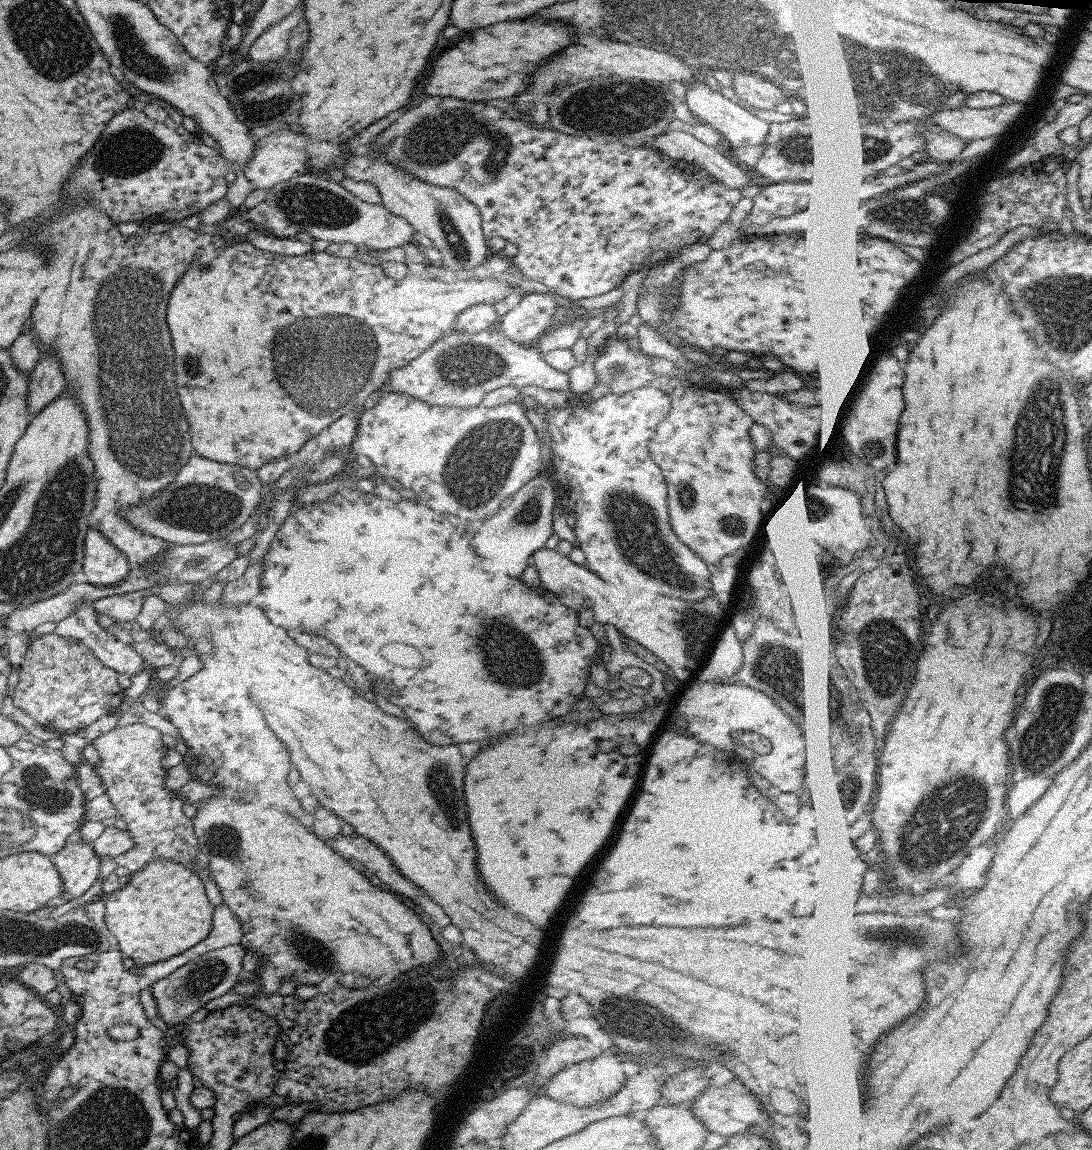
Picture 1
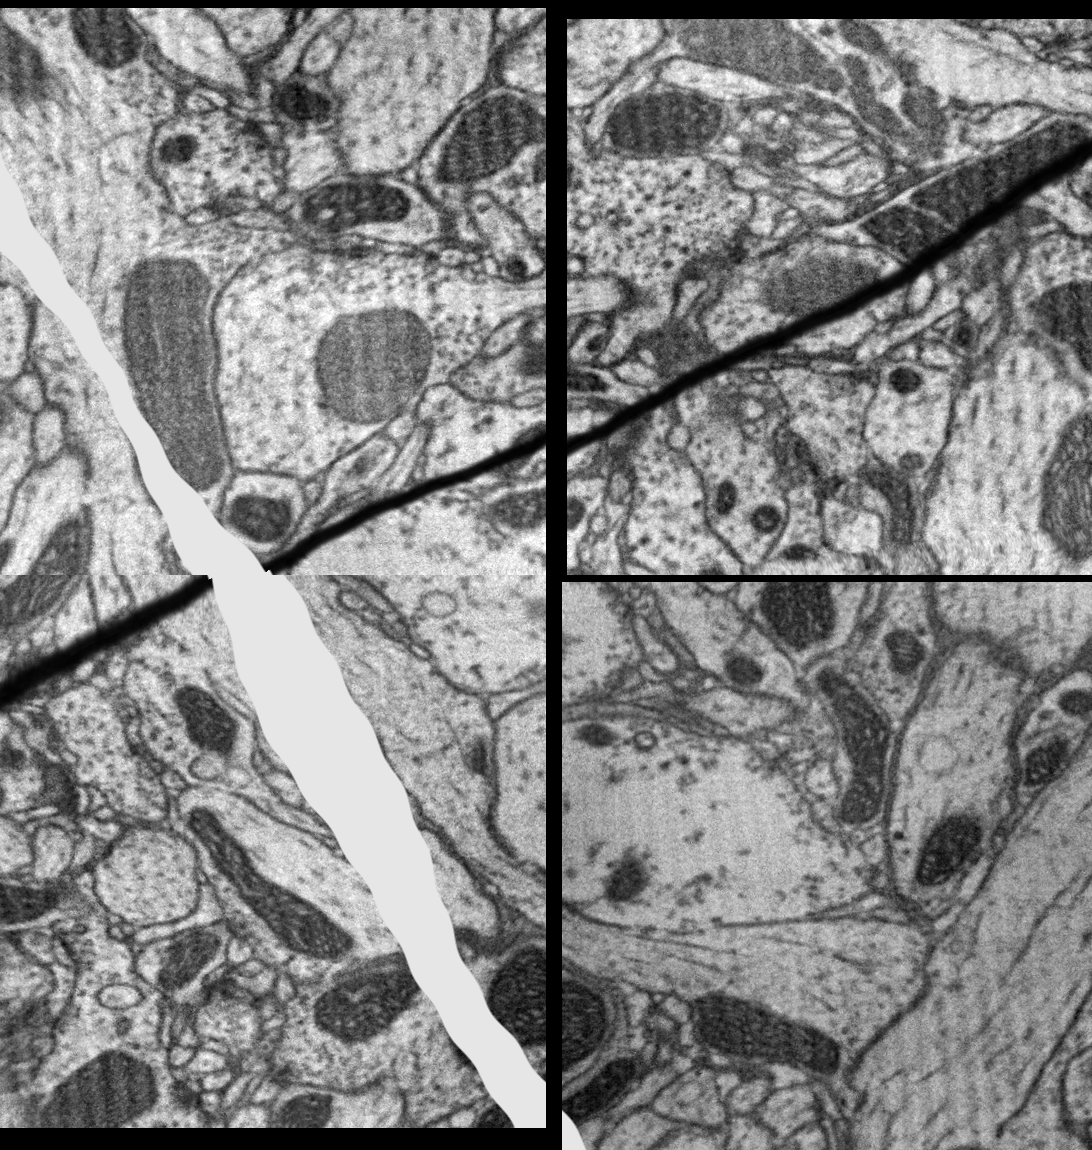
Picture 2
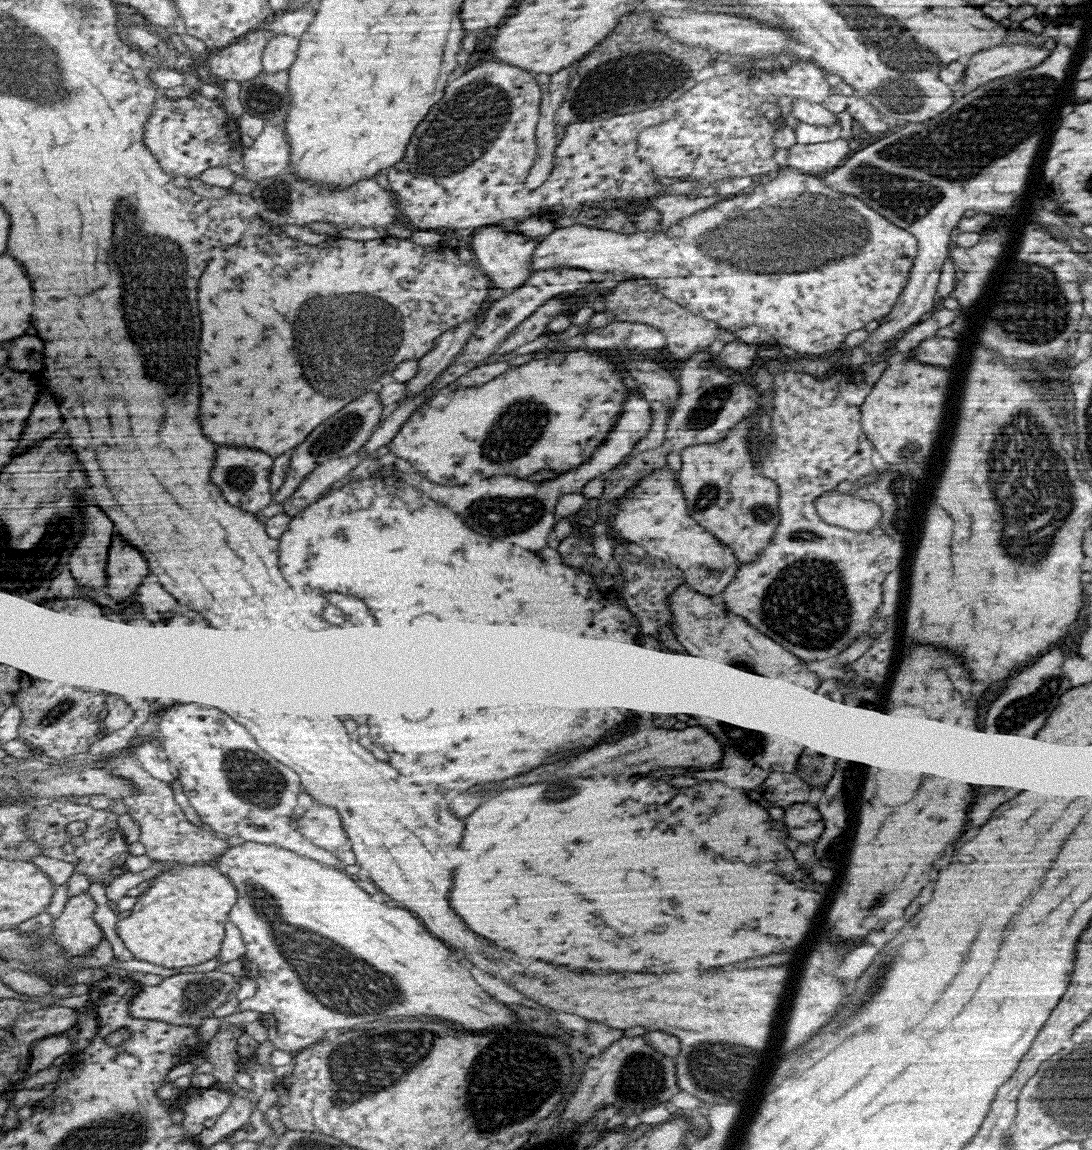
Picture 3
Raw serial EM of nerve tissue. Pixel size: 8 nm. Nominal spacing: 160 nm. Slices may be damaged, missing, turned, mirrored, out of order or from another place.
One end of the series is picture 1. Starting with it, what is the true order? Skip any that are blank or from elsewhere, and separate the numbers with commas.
1, 2, 3

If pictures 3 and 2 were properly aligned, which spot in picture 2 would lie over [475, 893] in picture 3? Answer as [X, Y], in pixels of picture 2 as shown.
[498, 811]

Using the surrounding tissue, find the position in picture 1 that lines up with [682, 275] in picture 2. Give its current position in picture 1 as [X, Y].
[623, 259]

